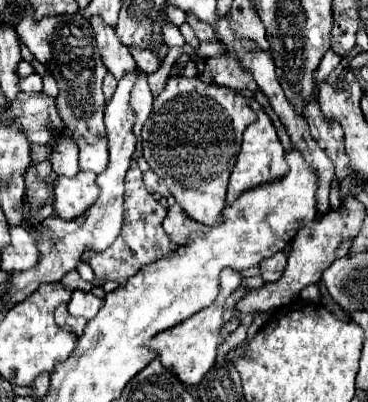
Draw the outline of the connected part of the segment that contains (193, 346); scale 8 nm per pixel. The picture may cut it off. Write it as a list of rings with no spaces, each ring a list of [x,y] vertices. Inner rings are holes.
[[[223,269],[221,271],[221,291],[215,299],[215,303],[199,313],[195,313],[193,317],[185,319],[183,323],[167,329],[167,331],[161,331],[159,335],[155,335],[151,341],[149,341],[149,347],[155,349],[163,361],[165,367],[171,367],[173,373],[185,383],[185,385],[197,385],[201,383],[201,379],[205,377],[205,373],[213,367],[215,363],[215,353],[217,353],[217,347],[225,341],[225,335],[223,335],[223,329],[225,329],[225,323],[223,323],[223,303],[225,299],[235,291],[239,289],[243,283],[243,277],[235,271],[235,269]]]

